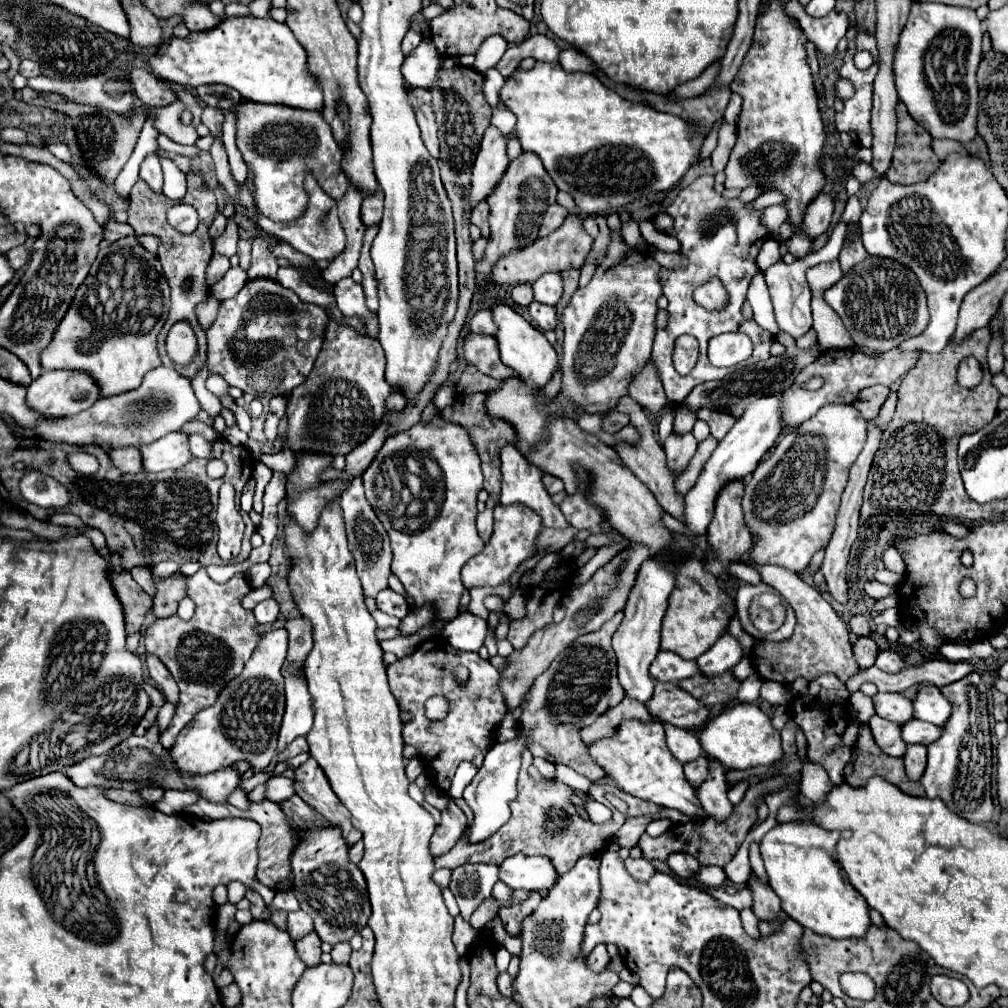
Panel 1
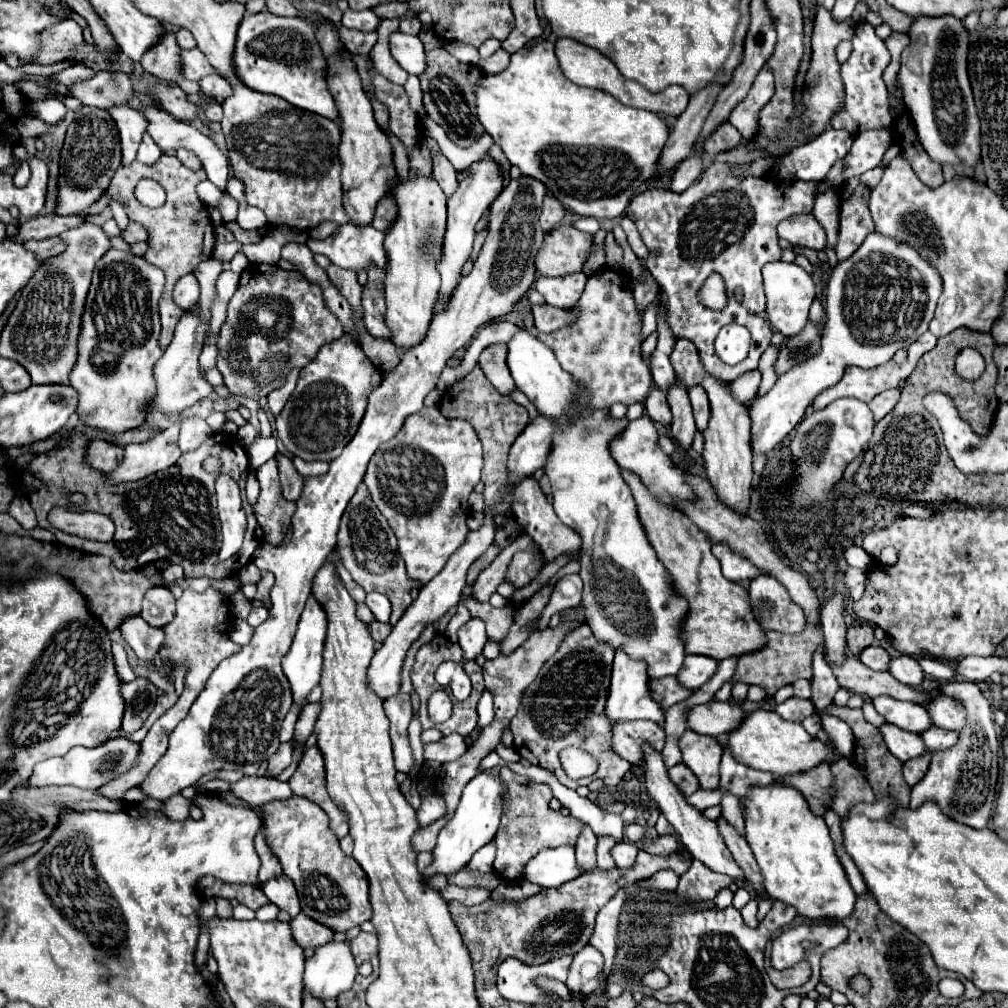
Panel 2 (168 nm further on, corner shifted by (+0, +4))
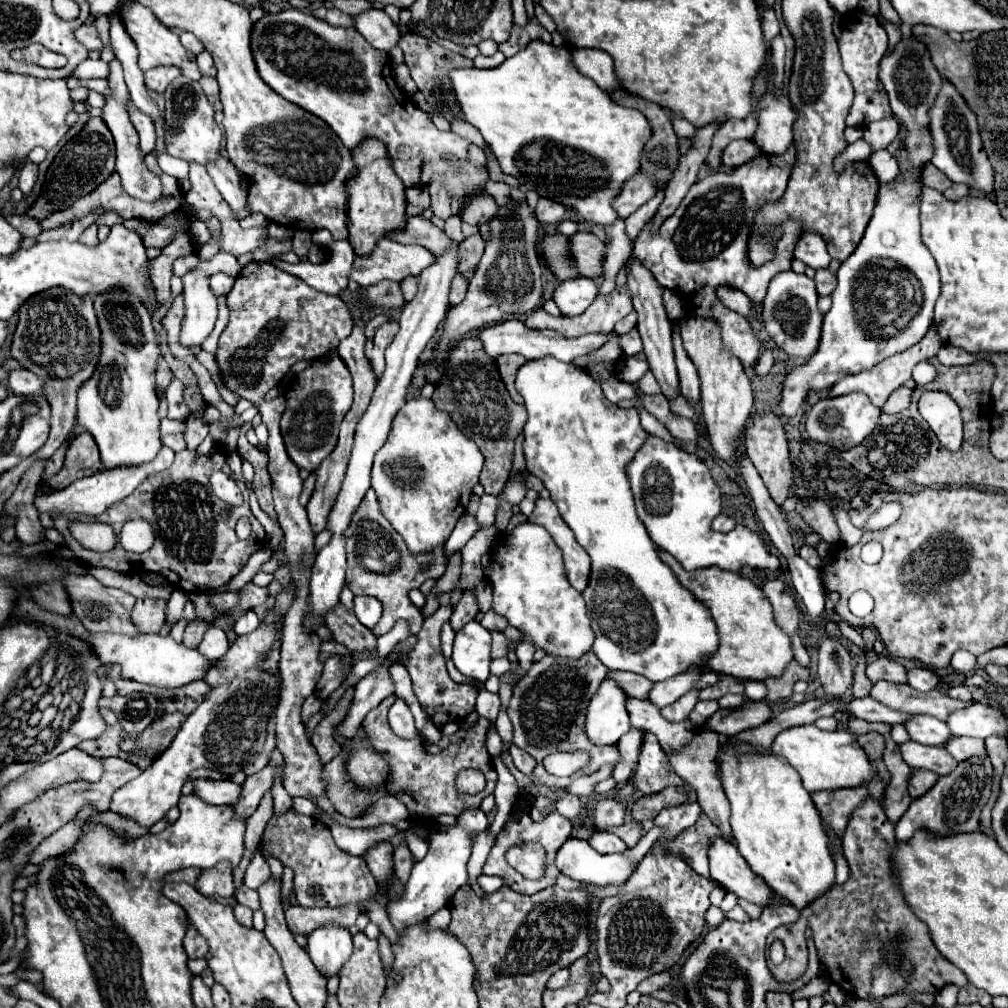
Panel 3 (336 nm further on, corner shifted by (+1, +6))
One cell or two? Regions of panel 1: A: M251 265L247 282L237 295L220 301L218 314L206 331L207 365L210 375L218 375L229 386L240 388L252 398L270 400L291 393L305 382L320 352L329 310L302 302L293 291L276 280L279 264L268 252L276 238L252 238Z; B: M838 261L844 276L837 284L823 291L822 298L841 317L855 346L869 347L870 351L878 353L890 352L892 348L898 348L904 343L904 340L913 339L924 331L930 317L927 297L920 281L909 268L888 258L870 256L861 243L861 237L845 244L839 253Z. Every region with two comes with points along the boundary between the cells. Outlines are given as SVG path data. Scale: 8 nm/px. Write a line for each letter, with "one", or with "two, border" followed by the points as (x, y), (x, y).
A: two, border (248, 279), (259, 277), (275, 279)
B: two, border (869, 256), (867, 255), (859, 261), (844, 275)

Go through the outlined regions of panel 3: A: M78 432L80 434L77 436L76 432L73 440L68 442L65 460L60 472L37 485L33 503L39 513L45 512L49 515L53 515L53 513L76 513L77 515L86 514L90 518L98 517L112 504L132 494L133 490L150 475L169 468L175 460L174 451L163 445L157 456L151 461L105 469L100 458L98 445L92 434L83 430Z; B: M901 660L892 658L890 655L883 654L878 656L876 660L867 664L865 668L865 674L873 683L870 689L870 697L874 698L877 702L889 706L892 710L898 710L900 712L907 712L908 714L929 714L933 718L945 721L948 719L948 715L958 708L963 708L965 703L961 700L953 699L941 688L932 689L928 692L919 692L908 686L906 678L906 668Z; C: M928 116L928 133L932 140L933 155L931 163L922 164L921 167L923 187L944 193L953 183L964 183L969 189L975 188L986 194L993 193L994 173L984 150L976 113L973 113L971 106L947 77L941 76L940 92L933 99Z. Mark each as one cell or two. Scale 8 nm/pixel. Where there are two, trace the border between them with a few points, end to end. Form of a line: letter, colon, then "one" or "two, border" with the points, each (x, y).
A: two, border (104, 469), (96, 471), (92, 475), (79, 477), (59, 489), (47, 489), (40, 484)
B: two, border (873, 683), (878, 679), (906, 683)
C: two, border (931, 162), (942, 172), (952, 183)

